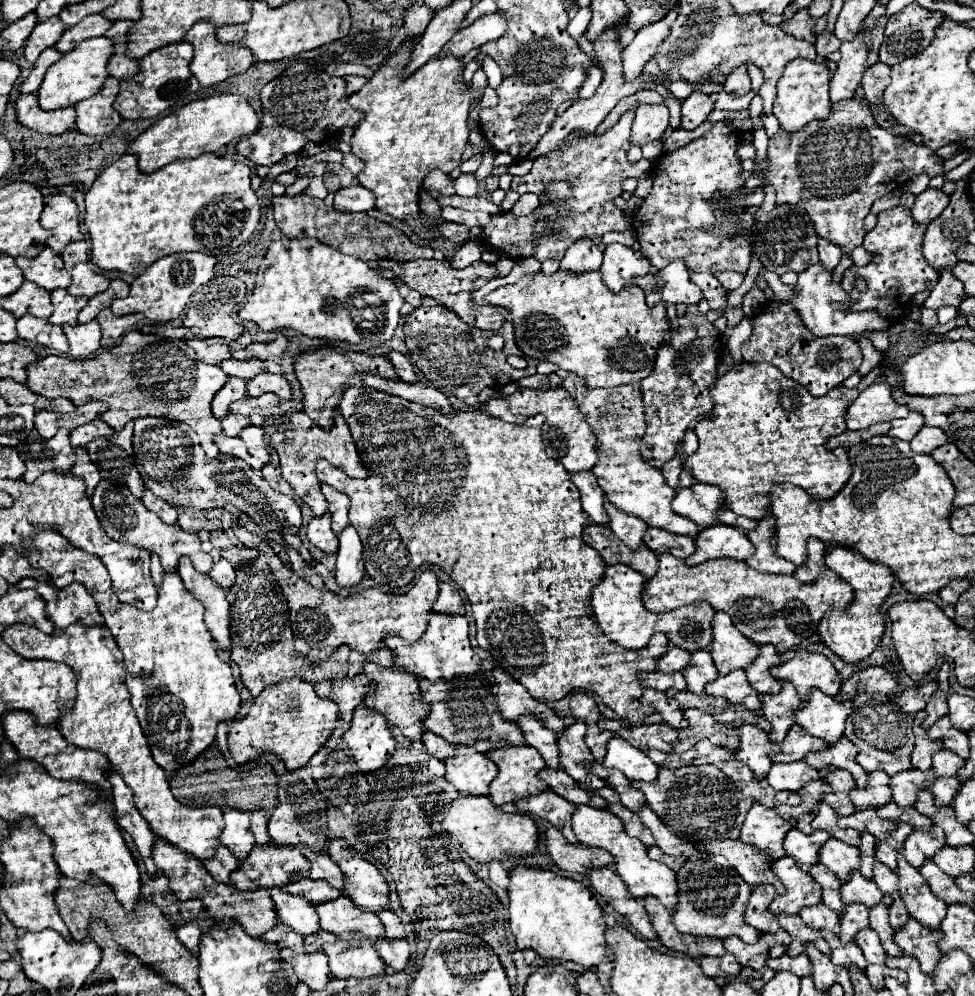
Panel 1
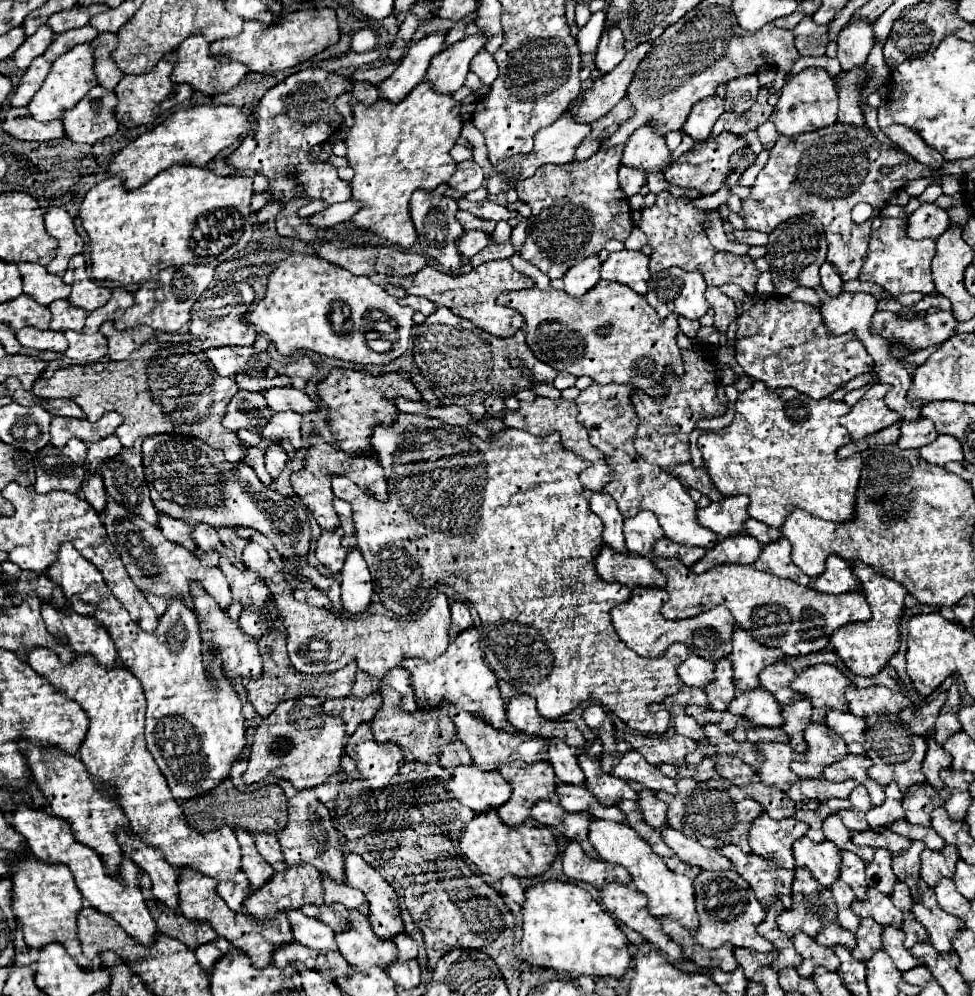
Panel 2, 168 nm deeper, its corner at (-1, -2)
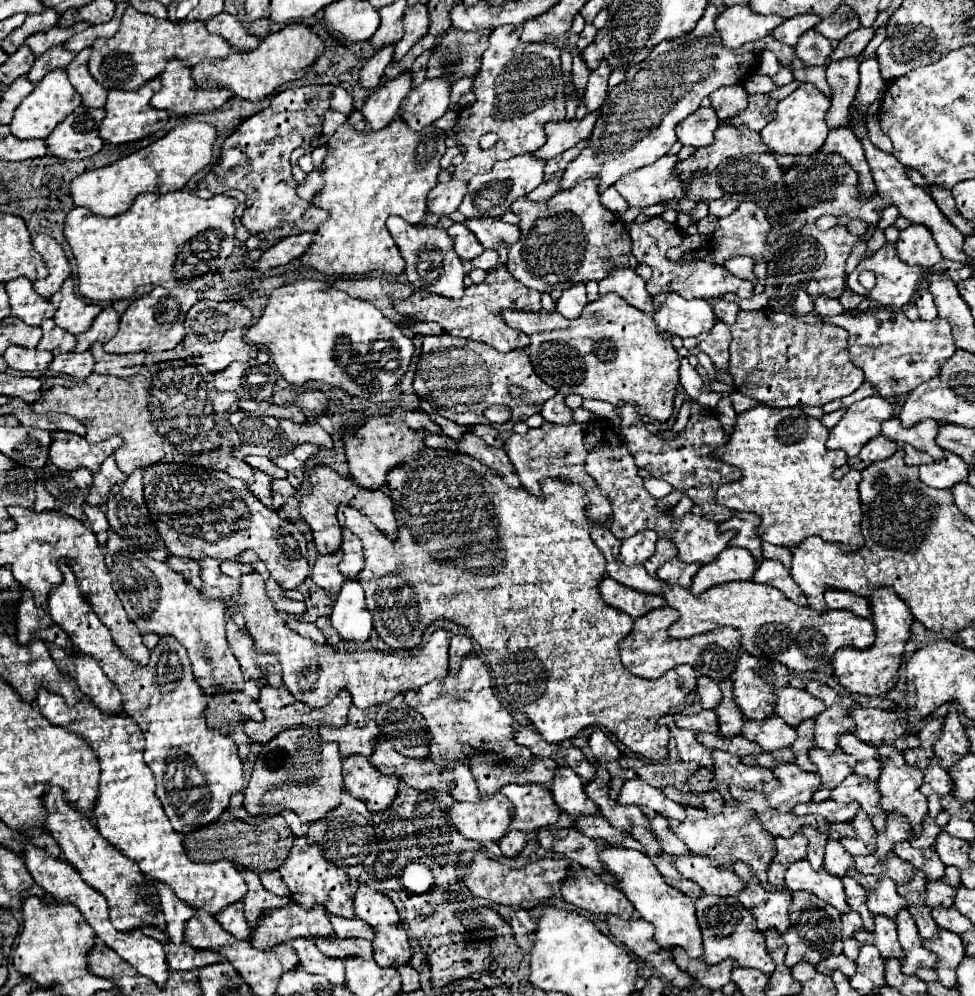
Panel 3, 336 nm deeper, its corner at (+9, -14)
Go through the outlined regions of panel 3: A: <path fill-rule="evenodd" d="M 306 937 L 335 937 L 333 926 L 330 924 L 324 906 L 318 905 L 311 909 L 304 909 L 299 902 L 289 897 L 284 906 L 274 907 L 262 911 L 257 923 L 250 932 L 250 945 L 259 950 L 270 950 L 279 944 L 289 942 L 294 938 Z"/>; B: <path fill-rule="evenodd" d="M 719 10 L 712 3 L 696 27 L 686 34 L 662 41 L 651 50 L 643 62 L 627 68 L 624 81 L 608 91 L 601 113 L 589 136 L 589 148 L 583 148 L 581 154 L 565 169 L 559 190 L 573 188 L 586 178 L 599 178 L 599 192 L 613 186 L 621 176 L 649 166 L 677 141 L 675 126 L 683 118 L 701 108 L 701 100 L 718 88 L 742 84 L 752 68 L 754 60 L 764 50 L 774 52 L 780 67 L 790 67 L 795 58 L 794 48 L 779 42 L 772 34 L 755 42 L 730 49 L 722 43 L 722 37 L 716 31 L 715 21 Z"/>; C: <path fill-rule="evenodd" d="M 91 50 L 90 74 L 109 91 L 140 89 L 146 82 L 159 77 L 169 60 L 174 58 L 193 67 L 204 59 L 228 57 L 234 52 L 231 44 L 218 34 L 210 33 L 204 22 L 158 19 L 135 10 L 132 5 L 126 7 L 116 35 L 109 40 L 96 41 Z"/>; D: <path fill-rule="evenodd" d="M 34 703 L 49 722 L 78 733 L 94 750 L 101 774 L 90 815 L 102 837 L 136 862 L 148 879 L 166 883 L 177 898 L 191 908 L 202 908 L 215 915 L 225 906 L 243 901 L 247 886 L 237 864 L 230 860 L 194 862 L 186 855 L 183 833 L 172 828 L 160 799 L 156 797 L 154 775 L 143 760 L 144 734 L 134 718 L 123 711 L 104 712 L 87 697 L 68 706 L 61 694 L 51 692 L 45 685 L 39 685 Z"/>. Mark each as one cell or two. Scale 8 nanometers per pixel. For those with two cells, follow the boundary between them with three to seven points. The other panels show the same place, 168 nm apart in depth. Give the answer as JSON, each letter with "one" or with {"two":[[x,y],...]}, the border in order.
{"A":"one","B":"one","C":"one","D":"one"}

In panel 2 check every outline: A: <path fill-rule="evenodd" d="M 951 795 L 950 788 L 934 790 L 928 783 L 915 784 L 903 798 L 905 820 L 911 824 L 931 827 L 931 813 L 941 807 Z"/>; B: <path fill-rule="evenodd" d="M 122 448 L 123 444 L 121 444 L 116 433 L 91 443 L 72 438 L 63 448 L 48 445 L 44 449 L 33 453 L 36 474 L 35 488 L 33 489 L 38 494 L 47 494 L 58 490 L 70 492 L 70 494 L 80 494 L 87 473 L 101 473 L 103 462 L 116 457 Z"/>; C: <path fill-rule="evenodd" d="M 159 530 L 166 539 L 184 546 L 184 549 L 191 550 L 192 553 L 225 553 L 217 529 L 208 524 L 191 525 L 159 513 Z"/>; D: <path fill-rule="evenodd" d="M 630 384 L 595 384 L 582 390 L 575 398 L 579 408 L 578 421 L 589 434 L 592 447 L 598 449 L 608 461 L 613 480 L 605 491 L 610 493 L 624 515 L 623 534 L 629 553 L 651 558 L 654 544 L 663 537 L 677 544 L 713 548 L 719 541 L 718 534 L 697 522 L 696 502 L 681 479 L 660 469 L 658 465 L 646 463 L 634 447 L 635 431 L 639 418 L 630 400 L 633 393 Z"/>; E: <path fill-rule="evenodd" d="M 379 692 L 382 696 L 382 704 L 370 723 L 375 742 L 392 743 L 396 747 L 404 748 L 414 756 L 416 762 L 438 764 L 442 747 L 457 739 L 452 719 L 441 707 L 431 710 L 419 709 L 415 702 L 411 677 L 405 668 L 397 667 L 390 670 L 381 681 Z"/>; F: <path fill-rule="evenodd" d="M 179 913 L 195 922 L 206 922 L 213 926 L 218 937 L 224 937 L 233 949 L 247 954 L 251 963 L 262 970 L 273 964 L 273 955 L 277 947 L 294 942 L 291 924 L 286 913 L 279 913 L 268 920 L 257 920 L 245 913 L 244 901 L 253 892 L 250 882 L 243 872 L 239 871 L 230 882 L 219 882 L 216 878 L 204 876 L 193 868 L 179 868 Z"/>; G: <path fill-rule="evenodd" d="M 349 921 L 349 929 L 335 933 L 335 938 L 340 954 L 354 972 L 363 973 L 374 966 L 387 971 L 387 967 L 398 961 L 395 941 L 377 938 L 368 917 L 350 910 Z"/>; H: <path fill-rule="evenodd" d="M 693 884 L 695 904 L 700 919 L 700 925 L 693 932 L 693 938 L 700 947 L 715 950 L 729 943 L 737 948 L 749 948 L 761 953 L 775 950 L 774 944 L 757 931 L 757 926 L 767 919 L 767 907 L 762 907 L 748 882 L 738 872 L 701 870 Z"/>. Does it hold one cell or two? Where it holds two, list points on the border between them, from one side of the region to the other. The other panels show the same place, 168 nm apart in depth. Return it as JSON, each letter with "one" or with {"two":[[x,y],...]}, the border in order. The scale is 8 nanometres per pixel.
{"A":"one","B":{"two":[[87,443],[85,458],[87,472]]},"C":{"two":[[195,525],[192,531],[192,539],[200,552]]},"D":{"two":[[625,518],[628,516],[632,517],[640,511],[649,510],[655,515],[665,536]]},"E":{"two":[[384,680],[399,694],[400,706],[405,711],[414,712],[418,709]]},"F":{"two":[[219,882],[216,890],[225,903],[231,909],[244,913]]},"G":"one","H":"one"}

